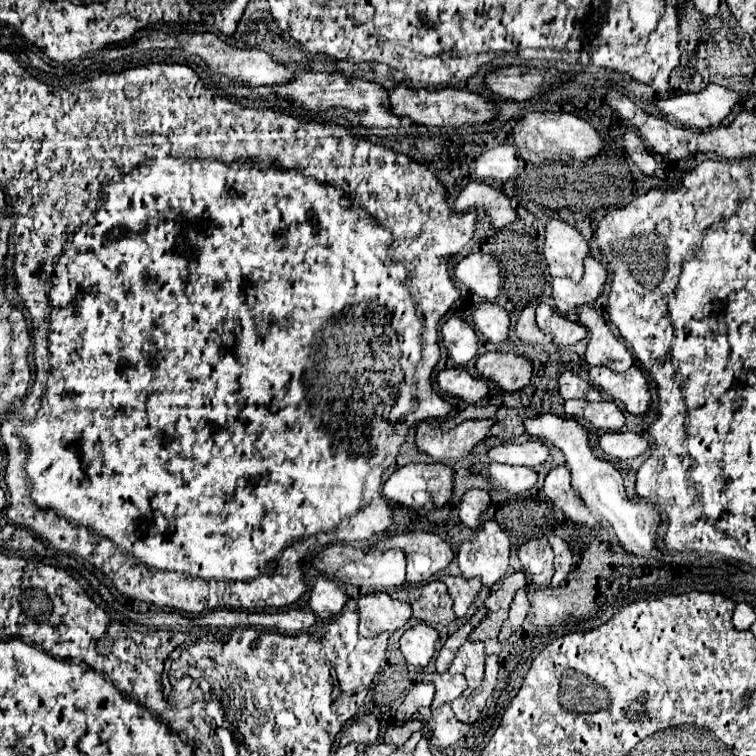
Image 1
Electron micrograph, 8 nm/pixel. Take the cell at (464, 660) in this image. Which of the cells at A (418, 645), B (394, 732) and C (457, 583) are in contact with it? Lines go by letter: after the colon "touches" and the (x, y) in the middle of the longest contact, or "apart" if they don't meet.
A: apart
B: apart
C: apart

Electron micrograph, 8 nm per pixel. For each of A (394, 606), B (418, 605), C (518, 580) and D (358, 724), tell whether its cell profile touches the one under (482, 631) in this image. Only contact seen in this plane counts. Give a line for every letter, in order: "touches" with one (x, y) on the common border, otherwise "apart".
A: apart
B: apart
C: touches (498, 610)
D: apart

